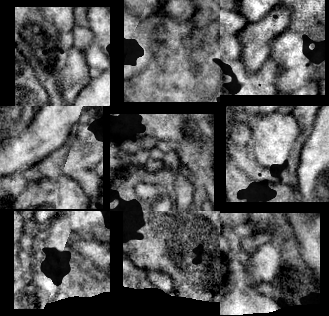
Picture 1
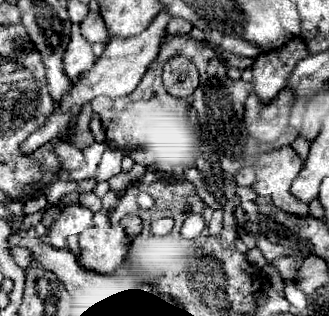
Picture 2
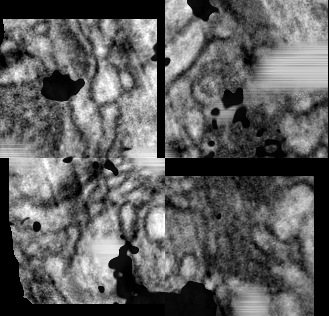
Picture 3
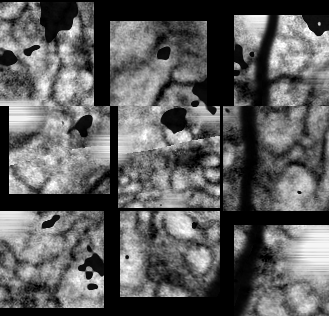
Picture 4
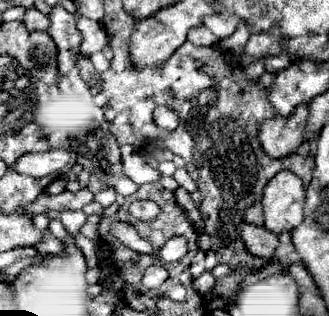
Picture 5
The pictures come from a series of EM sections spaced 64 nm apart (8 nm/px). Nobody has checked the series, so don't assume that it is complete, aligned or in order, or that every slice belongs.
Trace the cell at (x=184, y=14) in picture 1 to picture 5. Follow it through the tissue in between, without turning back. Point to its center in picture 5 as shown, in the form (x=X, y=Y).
(x=198, y=36)

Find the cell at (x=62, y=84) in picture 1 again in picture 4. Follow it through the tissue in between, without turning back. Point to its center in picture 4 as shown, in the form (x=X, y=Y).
(x=64, y=88)

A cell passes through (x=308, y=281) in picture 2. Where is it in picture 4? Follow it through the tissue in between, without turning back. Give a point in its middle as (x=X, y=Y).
(x=303, y=300)

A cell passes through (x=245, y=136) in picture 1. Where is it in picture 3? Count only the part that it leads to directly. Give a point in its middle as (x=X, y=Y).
(x=262, y=214)

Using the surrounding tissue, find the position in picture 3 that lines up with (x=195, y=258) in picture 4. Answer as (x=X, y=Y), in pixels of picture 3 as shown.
(x=164, y=260)

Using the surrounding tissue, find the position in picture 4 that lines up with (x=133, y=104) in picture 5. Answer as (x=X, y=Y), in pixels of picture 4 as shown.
(x=143, y=123)

